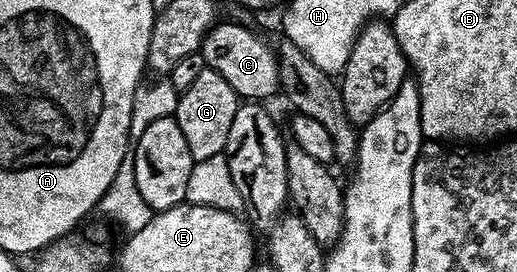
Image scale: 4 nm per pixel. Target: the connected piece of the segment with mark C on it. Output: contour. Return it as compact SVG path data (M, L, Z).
M218 20L213 29L207 31L199 52L203 55L205 67L223 75L223 79L227 79L227 83L231 83L237 92L238 98L261 99L257 97L269 97L273 92L278 92L281 80L277 54L268 40L265 42L259 34L252 33L249 27L239 21Z

